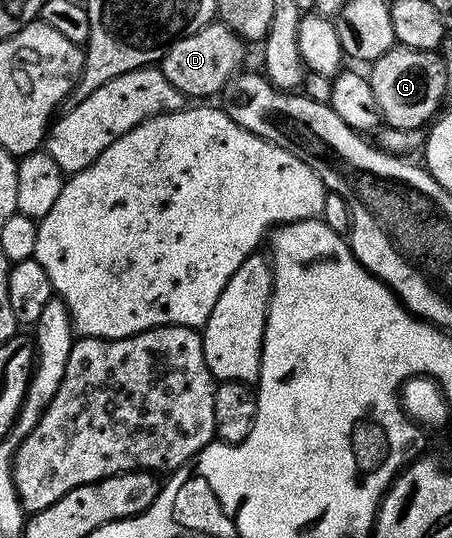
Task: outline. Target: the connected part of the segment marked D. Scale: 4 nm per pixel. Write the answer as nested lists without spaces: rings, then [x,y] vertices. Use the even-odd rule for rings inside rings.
[[[206,22],[195,34],[179,38],[165,51],[159,61],[163,77],[171,82],[175,90],[186,98],[192,96],[213,96],[224,89],[228,80],[242,71],[245,60],[246,41],[220,22]]]

